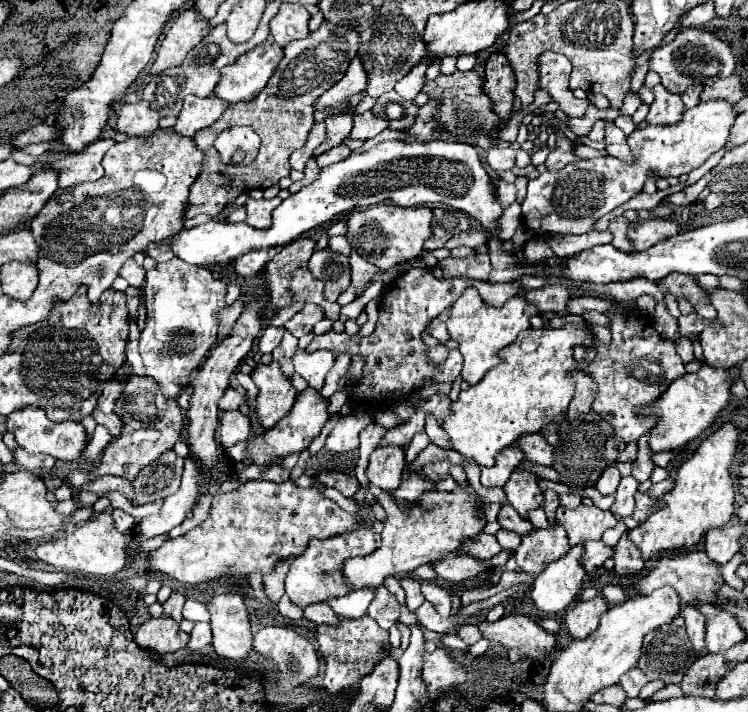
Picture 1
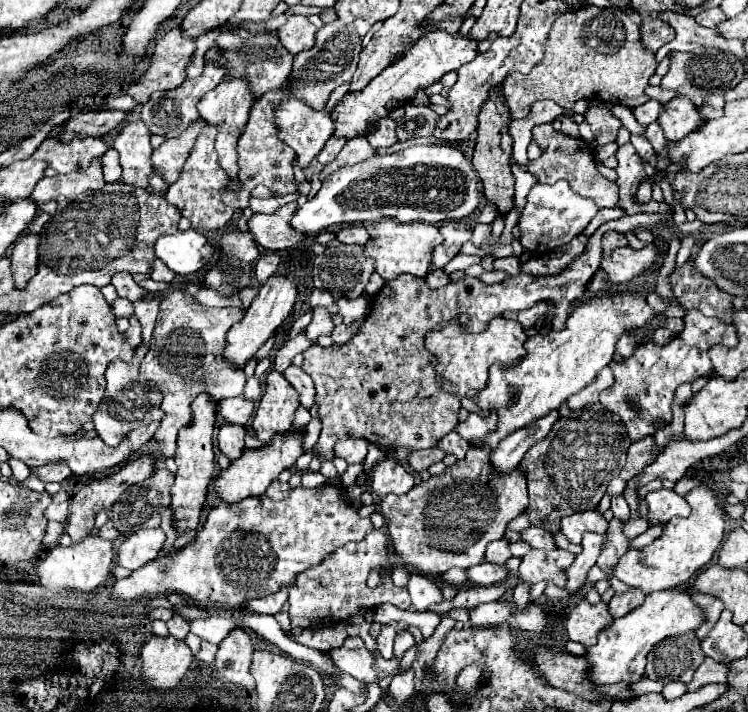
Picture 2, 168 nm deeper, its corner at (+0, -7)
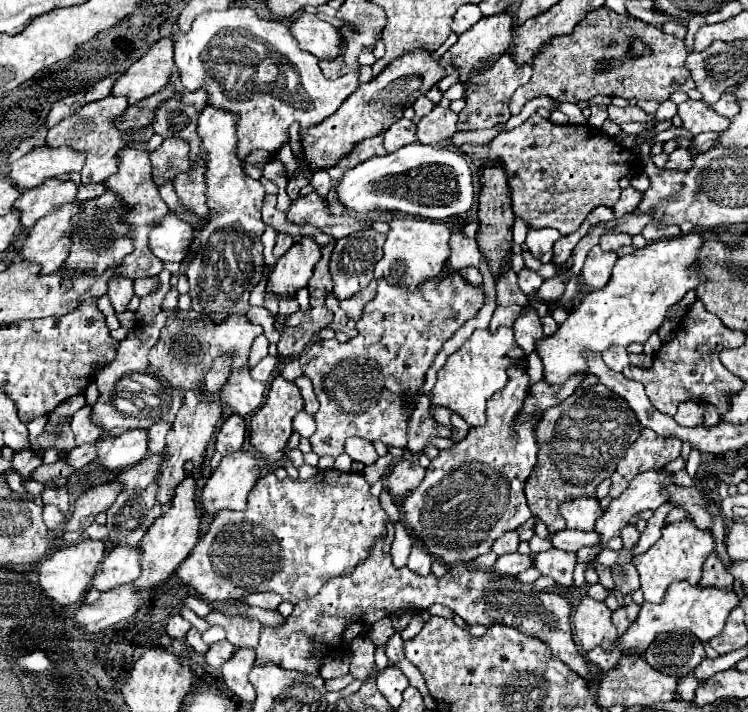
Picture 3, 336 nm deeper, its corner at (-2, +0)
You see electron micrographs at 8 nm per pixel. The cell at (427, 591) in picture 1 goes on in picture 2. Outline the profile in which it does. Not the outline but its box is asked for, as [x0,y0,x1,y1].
[407,571,443,611]

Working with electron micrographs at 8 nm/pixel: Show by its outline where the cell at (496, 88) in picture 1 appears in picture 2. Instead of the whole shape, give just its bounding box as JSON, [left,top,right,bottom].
[473,89,515,215]

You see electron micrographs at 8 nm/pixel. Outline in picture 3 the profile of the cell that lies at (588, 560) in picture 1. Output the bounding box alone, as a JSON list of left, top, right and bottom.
[633,520,715,602]

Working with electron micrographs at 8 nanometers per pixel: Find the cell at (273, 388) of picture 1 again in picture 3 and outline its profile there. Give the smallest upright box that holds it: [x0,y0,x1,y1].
[251,374,303,462]

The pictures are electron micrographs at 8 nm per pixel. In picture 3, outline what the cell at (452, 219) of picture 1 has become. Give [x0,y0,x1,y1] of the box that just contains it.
[449,224,481,270]

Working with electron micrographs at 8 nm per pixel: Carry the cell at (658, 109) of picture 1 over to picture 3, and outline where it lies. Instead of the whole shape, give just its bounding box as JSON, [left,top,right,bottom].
[677,100,729,134]

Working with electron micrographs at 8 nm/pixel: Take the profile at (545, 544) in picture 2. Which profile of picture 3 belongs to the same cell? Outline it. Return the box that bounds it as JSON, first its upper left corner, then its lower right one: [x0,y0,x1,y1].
[551,530,599,552]

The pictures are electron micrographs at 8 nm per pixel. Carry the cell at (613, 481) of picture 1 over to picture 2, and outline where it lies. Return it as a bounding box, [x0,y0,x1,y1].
[611,495,631,523]

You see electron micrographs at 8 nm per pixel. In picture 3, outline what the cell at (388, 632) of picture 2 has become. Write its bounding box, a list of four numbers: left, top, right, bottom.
[385,632,403,662]

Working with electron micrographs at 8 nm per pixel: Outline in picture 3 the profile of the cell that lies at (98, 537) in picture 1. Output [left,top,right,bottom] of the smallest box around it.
[39,538,105,606]

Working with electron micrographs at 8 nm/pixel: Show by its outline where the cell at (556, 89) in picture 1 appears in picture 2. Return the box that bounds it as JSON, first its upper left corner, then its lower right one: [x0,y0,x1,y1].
[585,109,621,145]

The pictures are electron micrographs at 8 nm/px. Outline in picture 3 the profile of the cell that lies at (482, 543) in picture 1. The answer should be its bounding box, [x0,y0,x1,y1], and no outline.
[493,530,519,556]

